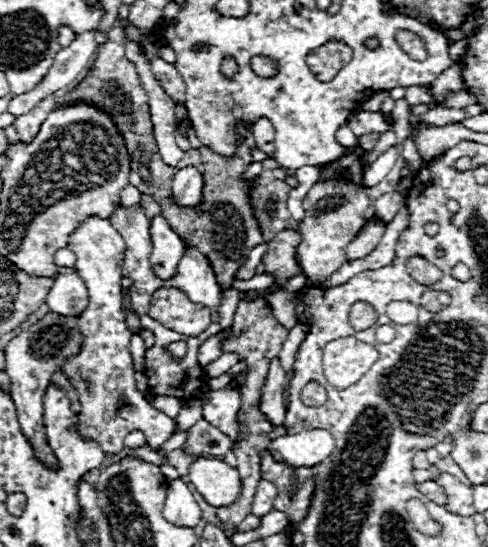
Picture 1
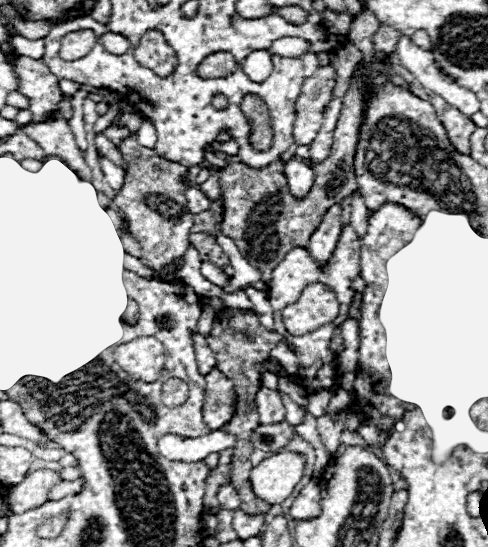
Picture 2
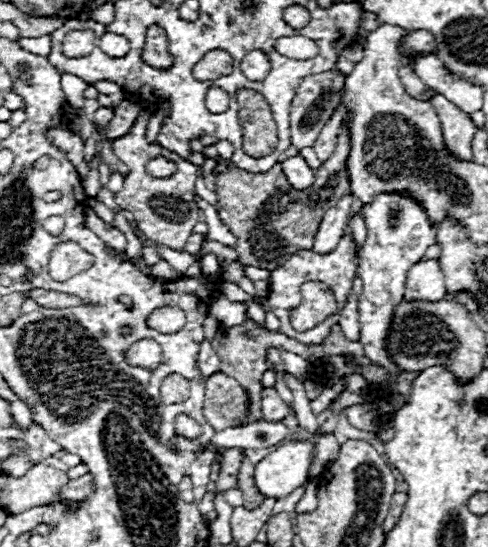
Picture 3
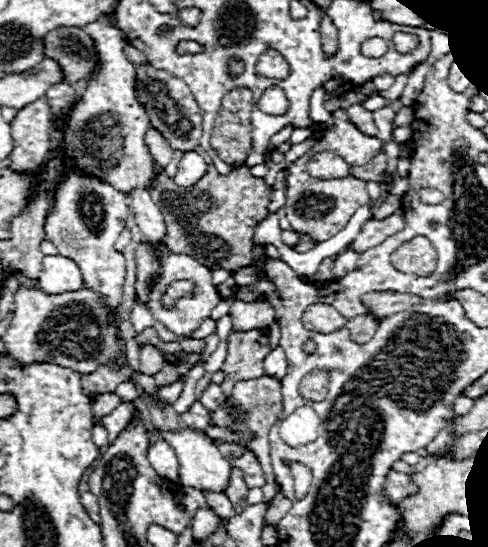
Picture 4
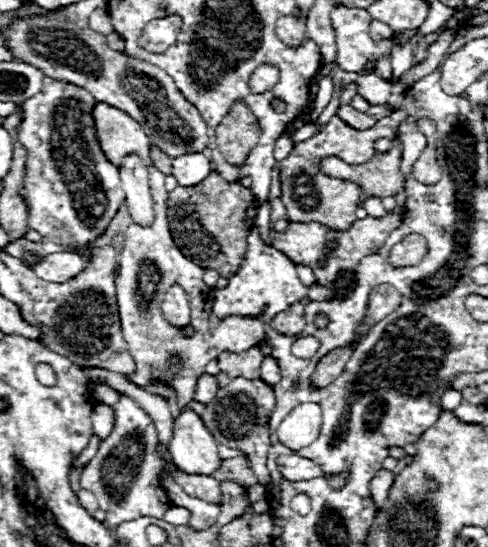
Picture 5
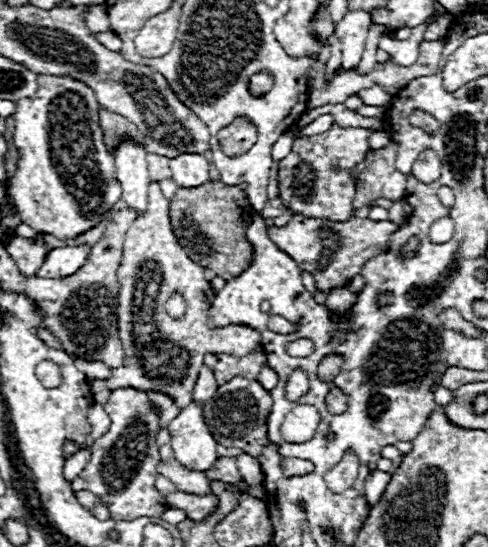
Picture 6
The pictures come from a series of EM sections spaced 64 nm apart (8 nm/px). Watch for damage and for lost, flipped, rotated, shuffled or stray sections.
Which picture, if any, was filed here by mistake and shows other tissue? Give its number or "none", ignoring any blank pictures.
none

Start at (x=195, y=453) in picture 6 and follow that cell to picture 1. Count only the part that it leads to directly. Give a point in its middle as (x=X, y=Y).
(x=219, y=484)

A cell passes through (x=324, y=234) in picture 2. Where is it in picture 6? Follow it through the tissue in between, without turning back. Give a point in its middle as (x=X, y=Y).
(x=132, y=169)

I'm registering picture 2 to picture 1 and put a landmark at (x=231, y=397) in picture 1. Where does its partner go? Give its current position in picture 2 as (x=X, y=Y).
(x=256, y=397)

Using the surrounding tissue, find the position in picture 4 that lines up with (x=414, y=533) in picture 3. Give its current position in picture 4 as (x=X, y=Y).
(x=73, y=533)

